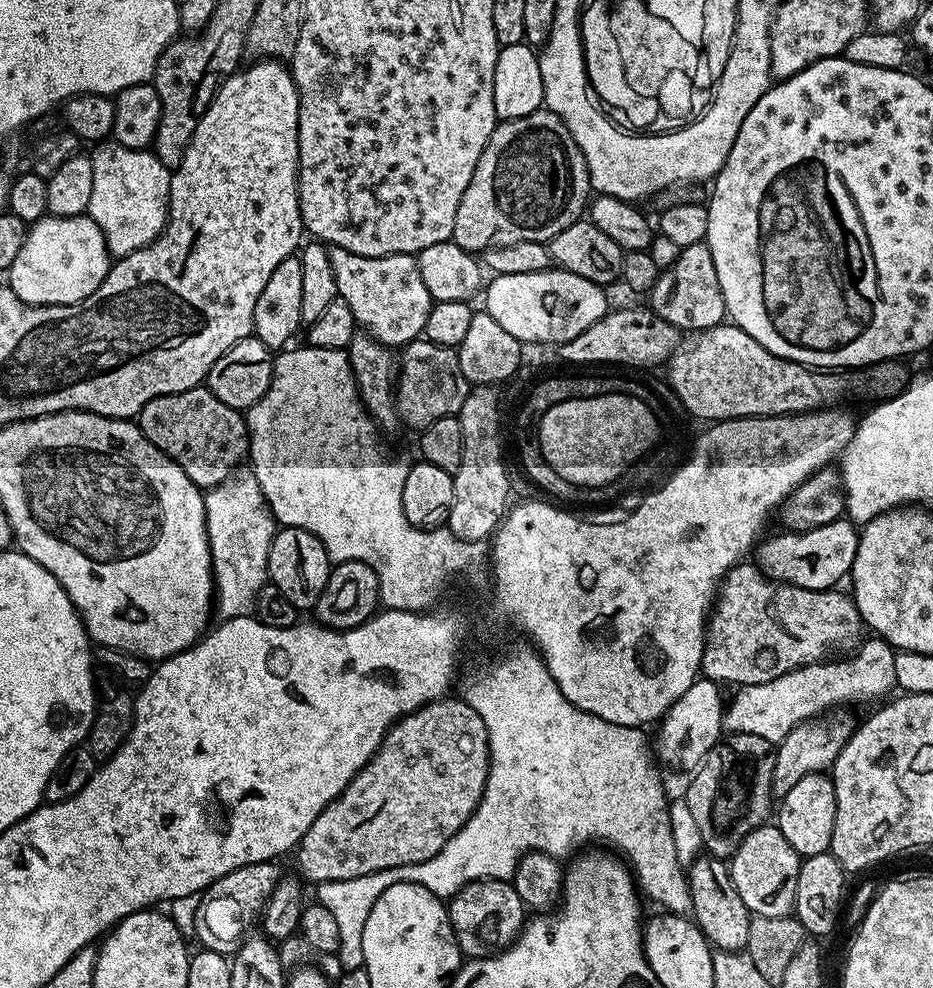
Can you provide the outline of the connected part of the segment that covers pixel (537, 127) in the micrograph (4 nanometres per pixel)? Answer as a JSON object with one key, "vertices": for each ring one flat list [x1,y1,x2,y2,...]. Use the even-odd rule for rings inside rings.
{"vertices":[[541,110,526,114,526,118,501,120,490,134,490,142,486,142,478,166,474,166,474,178,470,178,466,194,462,194,462,202,458,202,452,240,473,254,483,254,487,248,501,248,514,242,547,242,585,215,584,203,588,196,590,185,584,155,558,114]]}

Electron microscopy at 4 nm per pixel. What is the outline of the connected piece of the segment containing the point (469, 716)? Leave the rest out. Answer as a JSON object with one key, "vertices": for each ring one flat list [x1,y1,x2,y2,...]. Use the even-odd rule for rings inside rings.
{"vertices":[[441,698,435,700,426,706,422,706,417,712,412,712,410,715,396,721,392,725,392,729,384,735,384,740,380,743,378,750,372,755,366,767,358,770,358,774,346,786,346,790,342,790,342,794,338,798,334,798,334,802,330,802,330,806,326,806,326,810,322,810,322,814,318,814,318,818,314,818,314,826,310,826,310,830,306,830,306,834,300,839,294,852,296,864,300,867,298,869,299,875,305,881,313,880,313,885,319,886,325,884,327,880,349,880,350,878,358,878,362,874,374,874,378,870,397,868,403,864,426,862,426,858,434,858,434,854,438,854,438,850,442,850,442,846,446,846,446,842,450,842,450,838,454,838,454,834,458,834,458,830,462,830,462,826,466,826,468,819,476,813,476,807,486,786,486,778,488,777,488,735,478,710,471,708,467,700,463,698,452,699]]}

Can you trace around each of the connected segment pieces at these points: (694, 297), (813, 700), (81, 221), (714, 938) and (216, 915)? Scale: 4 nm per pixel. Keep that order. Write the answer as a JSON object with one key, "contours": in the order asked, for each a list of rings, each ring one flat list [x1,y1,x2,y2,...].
{"contours":[[[708,243,682,248,671,266,670,275,672,289,668,292,668,301,665,304,655,305,654,308,666,323,689,333,702,332,725,323,722,286,718,286,718,270,714,270,714,258,710,254]],[[880,637,870,638,865,639,851,656,839,659,840,662,828,660,808,664,770,682,741,685,724,711,721,731,729,735,754,733,777,744,797,725,837,709,834,707,840,704,866,702,884,695,897,685,896,650]],[[45,215,29,227,22,251,8,268,7,279,12,280,92,280,107,278,110,257,106,238,88,215,62,218]],[[701,854,692,861,686,875,692,895,691,915,695,924,700,927,701,934,708,939,713,949,721,952,744,952,750,938,753,915,742,902,742,898,738,898,738,890,734,890,728,864,721,857]],[[272,862,247,864,204,889,194,935,196,940,200,939,201,949,225,954,235,954,240,949,242,941,249,935,248,927,261,919,265,904,281,878,281,869,276,869,276,866]]]}

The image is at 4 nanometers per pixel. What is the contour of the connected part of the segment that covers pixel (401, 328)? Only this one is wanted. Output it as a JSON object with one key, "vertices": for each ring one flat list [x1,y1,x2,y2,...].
{"vertices":[[332,248,328,257,334,270,337,297,354,310,357,325,373,340,396,350,411,344,423,333,434,301,430,290,426,290,426,282,422,282,415,255,403,252,389,256,363,256]]}

